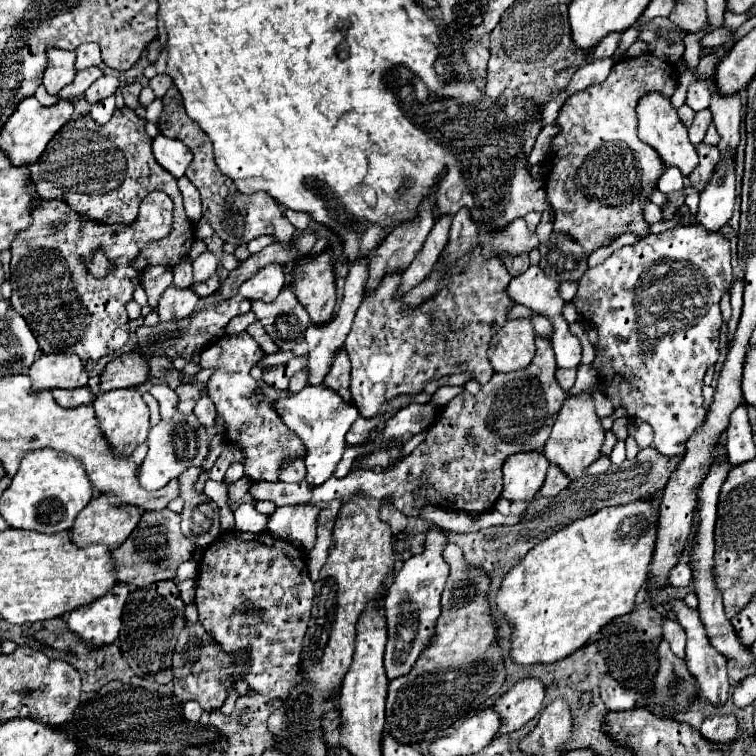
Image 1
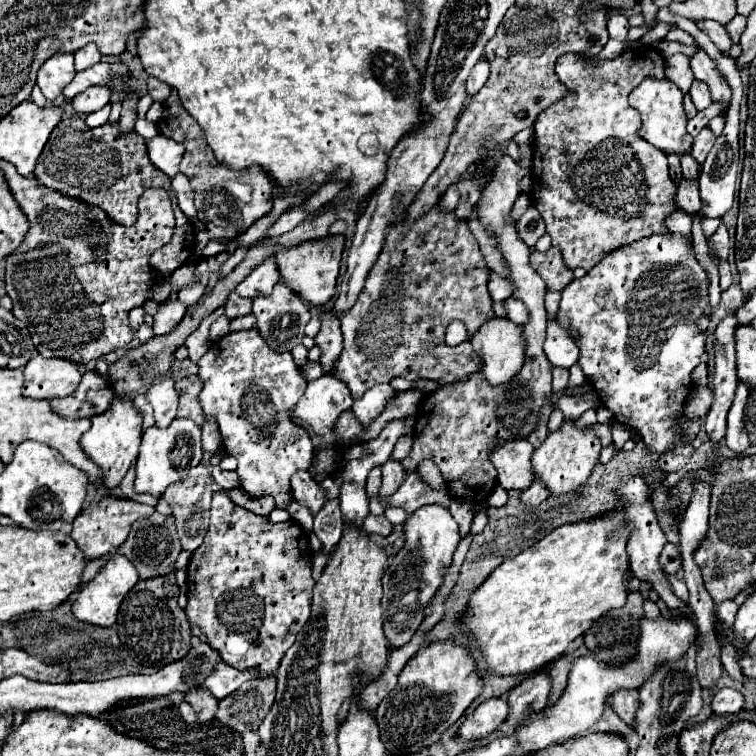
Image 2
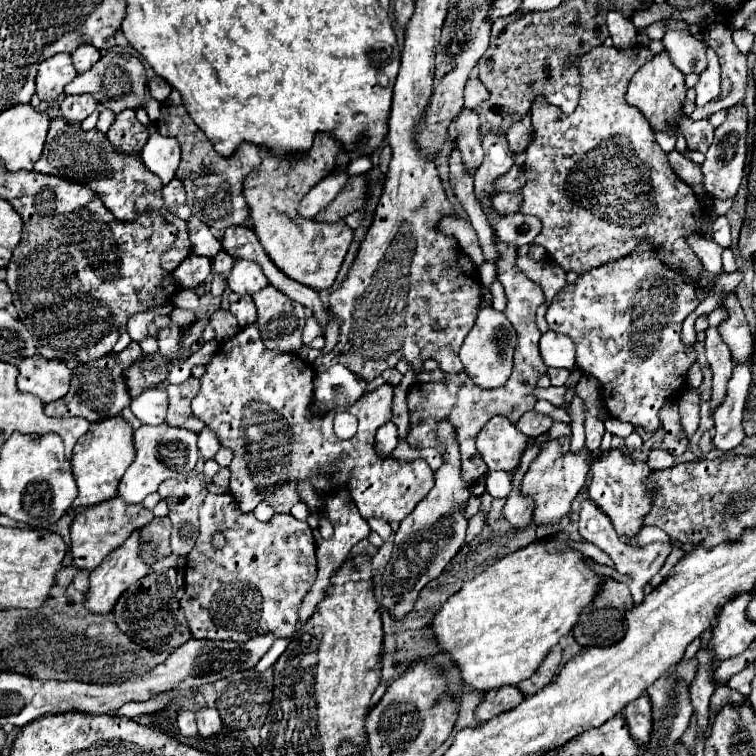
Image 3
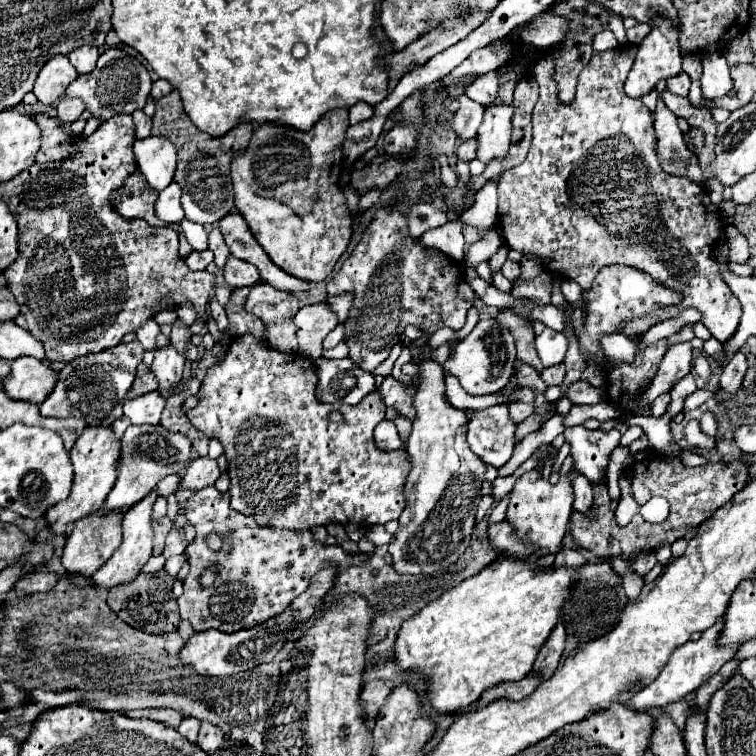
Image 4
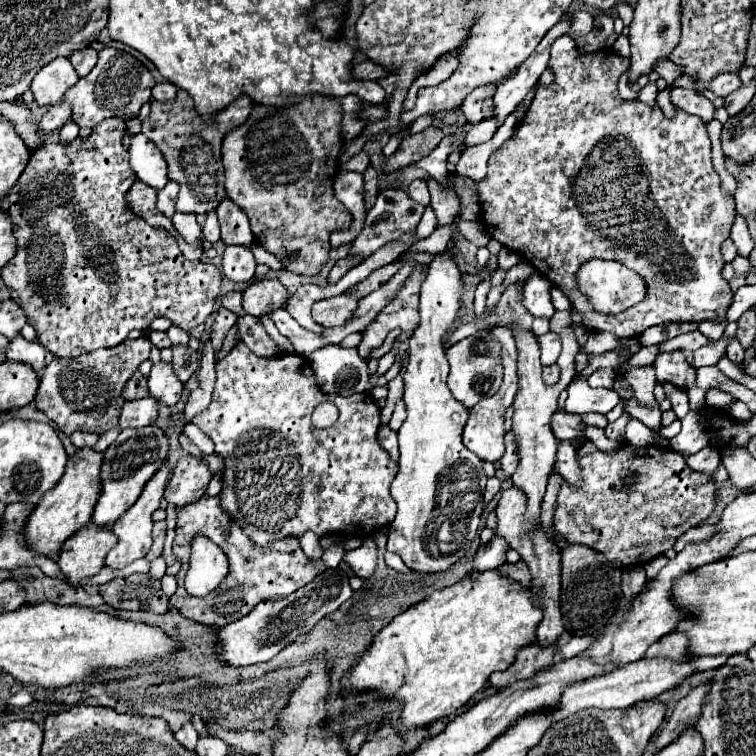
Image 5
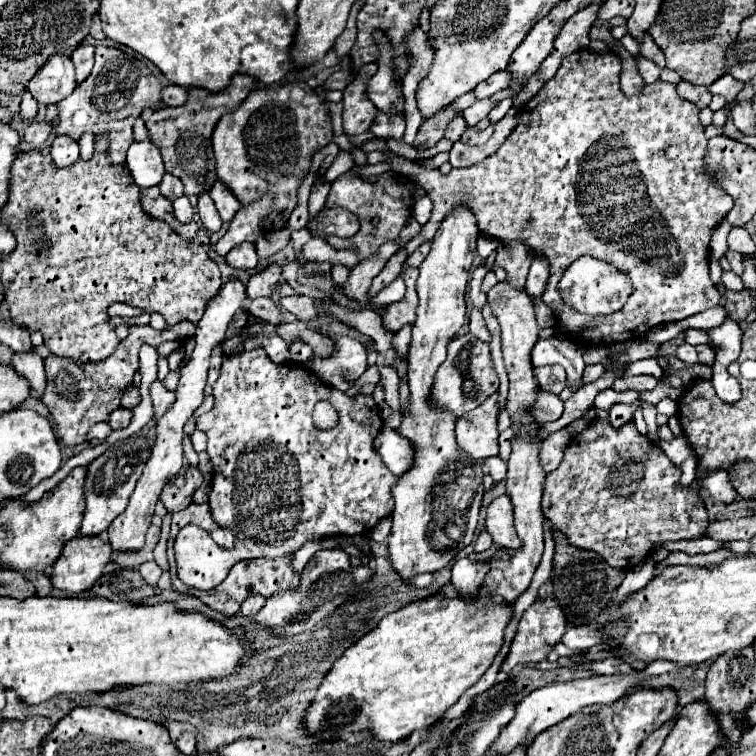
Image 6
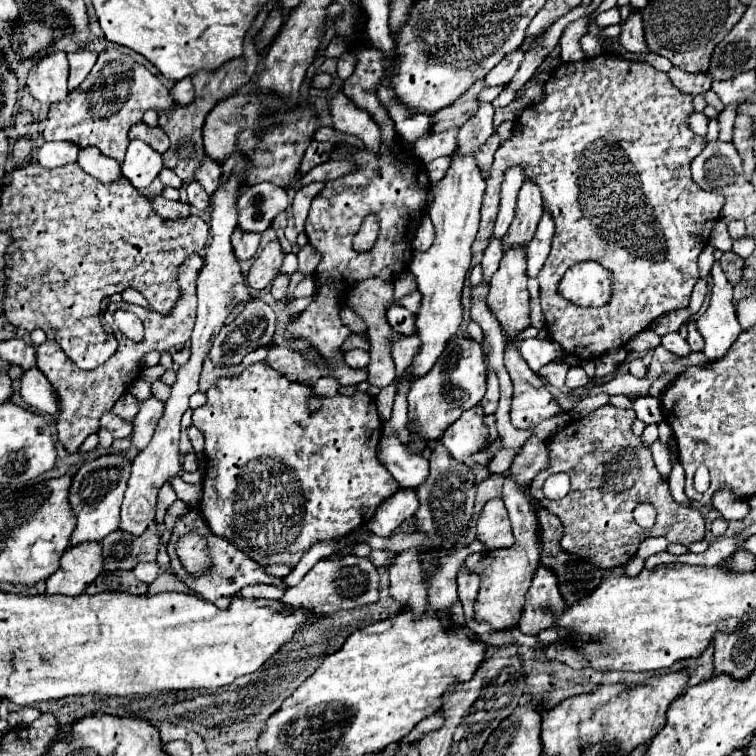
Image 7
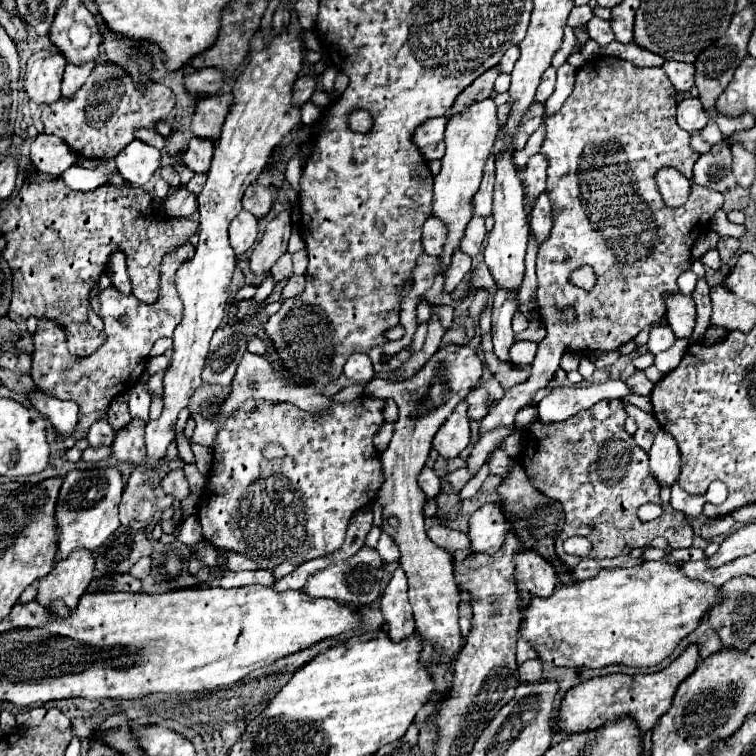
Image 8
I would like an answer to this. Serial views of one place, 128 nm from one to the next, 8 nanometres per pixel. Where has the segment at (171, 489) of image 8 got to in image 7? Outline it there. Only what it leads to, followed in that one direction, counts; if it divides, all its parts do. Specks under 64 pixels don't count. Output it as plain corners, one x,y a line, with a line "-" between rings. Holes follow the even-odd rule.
175,476
171,482
180,500
190,504
192,508
196,508
200,504
200,500
202,500
202,484
186,484
179,476

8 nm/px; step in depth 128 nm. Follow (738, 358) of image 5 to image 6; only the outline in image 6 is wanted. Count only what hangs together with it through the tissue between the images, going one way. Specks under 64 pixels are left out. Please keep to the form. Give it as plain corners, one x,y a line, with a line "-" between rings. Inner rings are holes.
726,318
726,322
714,330
708,332
710,340
716,346
716,364
714,370
726,370
738,356
740,356
740,340
742,340
742,330
740,326

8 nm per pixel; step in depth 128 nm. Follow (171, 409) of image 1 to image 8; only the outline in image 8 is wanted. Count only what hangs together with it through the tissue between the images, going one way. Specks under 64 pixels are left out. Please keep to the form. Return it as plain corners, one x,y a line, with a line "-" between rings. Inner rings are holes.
98,420
90,426
88,432
88,442
90,446
100,446
100,444
112,444
114,442
114,428
108,424
108,420

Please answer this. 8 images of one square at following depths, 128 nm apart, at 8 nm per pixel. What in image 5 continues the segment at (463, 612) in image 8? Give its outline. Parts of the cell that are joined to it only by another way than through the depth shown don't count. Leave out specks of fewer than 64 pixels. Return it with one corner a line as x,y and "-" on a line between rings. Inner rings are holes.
494,534
494,538
486,544
486,548
482,546
474,558
474,570
478,572
484,572
484,570
492,570
492,568
498,568
502,564
506,564
506,554
510,550
510,544

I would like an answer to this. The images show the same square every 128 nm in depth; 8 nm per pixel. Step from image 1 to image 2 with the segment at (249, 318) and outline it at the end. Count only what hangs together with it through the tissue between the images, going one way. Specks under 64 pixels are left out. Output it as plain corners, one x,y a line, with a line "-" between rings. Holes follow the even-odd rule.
220,316
210,327
209,339
211,342
216,342
222,336
226,336
228,332
230,332
230,320
226,316

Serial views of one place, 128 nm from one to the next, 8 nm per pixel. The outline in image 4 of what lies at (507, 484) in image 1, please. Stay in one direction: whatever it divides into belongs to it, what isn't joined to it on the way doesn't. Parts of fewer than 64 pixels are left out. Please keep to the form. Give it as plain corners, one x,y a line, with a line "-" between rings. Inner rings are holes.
496,404
486,410
478,410
468,424
470,450
486,464
504,466
514,450
516,426
508,416
506,404

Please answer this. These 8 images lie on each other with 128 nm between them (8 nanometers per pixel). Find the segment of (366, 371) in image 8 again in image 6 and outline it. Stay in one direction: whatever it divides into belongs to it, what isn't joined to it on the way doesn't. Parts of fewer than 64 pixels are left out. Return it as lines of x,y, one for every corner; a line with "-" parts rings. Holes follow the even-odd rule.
336,336
332,342
336,350
326,358
314,354
312,368
324,384
346,392
366,370
366,348
348,336

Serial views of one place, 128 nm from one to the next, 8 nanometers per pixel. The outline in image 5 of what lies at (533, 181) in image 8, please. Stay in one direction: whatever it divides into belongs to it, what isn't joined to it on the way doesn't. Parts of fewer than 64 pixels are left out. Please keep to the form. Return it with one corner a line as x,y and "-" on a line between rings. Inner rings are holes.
510,284
506,288
506,292
502,294
500,302
496,304
496,308
492,310
484,310
484,314
476,320
472,320
470,324
462,324
458,326
444,342
444,350
450,348
452,344
464,340
466,336
472,336
476,332
482,332
482,330
488,330
488,328
494,328
494,326
512,326
512,324
518,324
520,328
524,330
532,330
532,314
526,314
526,308
522,306
522,286
516,286
516,284

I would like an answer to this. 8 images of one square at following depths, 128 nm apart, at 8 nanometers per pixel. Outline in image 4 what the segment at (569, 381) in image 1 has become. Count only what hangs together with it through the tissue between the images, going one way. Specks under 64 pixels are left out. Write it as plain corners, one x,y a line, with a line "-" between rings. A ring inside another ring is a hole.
558,364
558,366
544,368
544,372
542,372
540,376
542,376
542,380
546,382
546,386
558,386
558,384
562,384
562,380
564,380
564,374
566,374
566,368
564,368
564,364

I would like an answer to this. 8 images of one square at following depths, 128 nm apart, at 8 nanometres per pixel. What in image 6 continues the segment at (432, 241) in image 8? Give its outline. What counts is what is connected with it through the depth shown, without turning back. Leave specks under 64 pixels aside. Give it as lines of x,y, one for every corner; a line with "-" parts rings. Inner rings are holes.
428,242
428,244
422,244
416,252
412,252
412,254
408,256
408,260
404,262
404,266
406,266
406,268
418,268
418,266
424,262
424,258
426,258
428,252
430,252
430,242

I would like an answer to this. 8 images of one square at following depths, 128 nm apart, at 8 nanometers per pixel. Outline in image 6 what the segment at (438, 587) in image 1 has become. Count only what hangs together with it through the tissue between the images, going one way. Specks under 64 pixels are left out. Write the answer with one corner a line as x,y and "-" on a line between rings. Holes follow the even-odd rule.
456,206
436,232
432,250
422,262
416,282
420,302
408,352
410,400
408,408
402,412
402,424
398,428
398,434
402,434
414,450
414,462
392,486
394,514
392,532
388,538
390,562
404,582
410,582
412,576
422,572
442,570
462,548
472,542
478,526
478,514
484,496
482,464
462,462
468,456
456,444
456,418
448,418
446,410
430,406
436,370
446,360
448,342
464,324
468,270
474,260
478,234
480,232
474,222
474,214
470,214
470,210
464,206
-
432,536
442,536
442,542
428,542

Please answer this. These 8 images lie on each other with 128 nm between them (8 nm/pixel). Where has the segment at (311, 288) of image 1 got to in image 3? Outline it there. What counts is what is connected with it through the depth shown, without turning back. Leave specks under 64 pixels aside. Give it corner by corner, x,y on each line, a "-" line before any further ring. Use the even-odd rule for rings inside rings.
318,134
310,154
306,154
304,158
282,160
266,152
260,170
246,178
244,188
254,232
270,260
288,278
316,292
330,288
334,284
354,232
344,222
336,222
334,226
318,226
318,222
298,216
296,208
314,184
318,184
320,180
334,172
336,156
340,150
342,150
340,142
334,142
334,138
330,138
328,134

